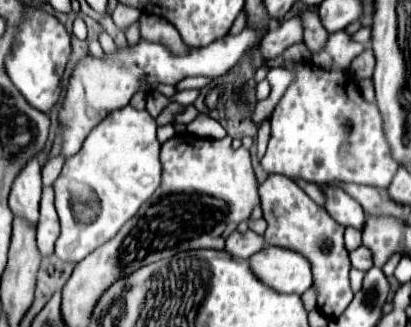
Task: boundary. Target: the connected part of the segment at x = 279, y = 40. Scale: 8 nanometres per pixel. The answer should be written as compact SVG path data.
M290 17L282 22L278 28L270 29L260 43L260 53L264 59L274 59L290 45L302 41L302 17Z

